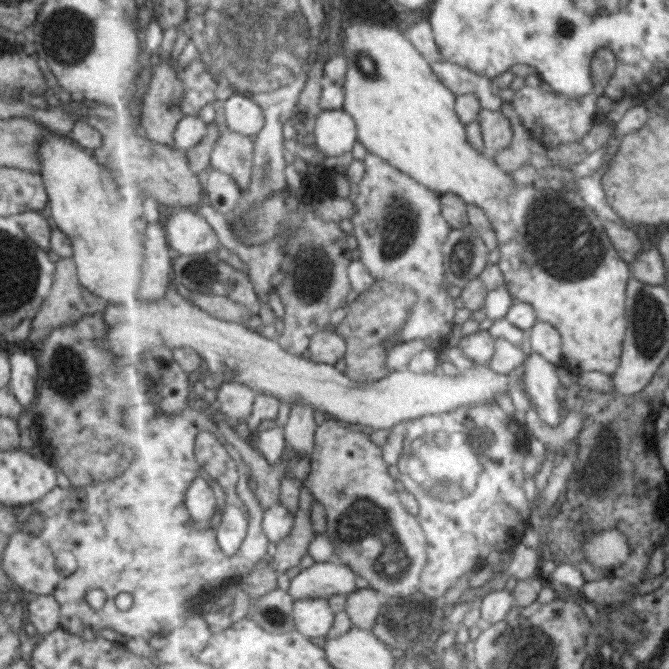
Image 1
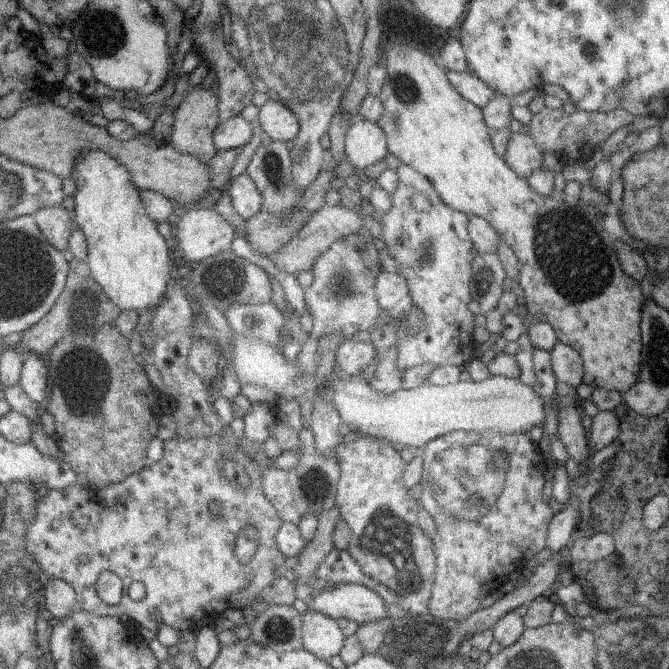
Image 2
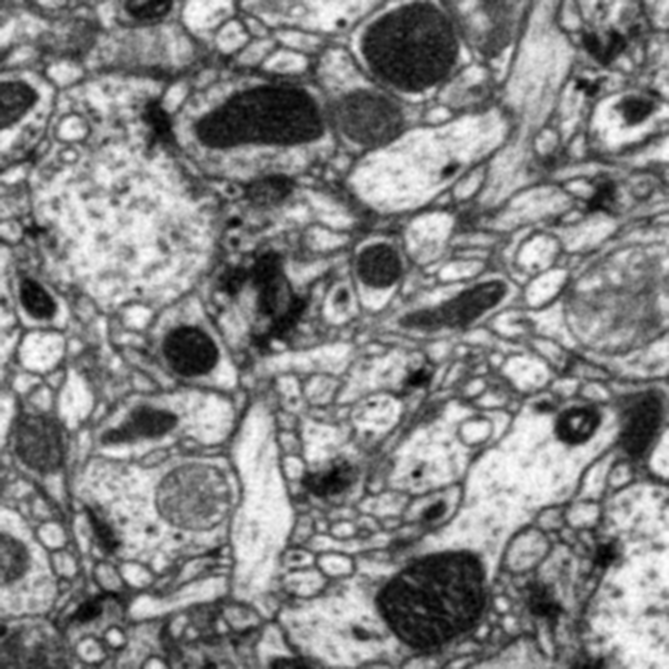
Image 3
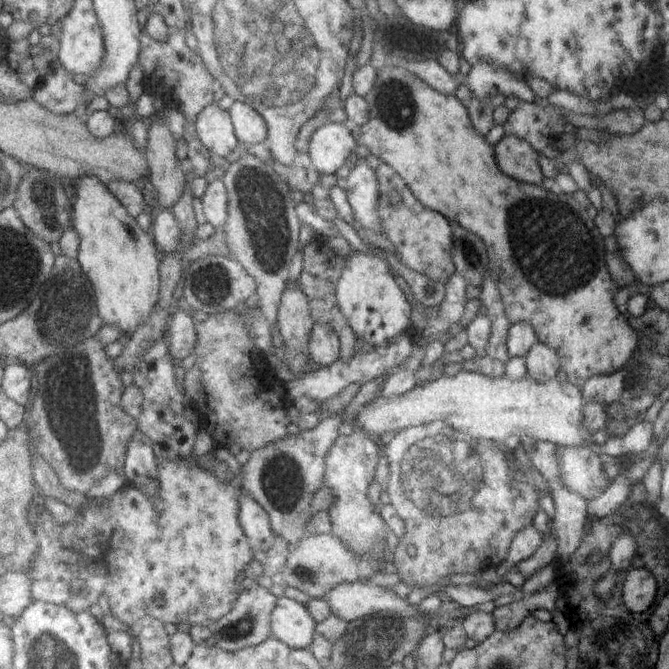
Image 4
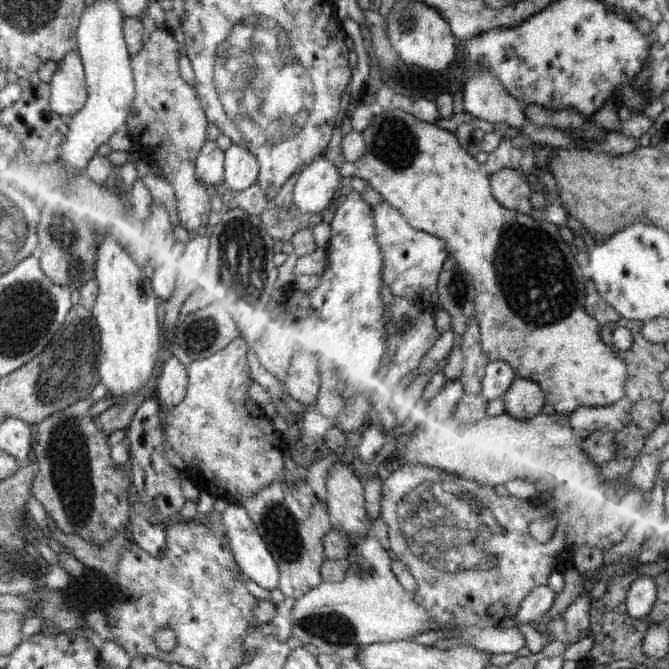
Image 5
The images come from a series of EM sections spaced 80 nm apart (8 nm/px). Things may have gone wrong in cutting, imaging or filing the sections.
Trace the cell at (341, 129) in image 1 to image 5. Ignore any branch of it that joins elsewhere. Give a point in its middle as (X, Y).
(315, 188)

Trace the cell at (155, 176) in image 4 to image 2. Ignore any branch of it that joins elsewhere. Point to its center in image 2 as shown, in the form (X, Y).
(197, 121)

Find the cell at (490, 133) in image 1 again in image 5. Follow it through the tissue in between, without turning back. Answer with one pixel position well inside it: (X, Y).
(510, 186)

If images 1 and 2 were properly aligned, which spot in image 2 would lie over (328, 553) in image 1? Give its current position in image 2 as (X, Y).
(344, 571)

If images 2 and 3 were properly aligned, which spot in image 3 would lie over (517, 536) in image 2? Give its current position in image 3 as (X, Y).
(139, 540)

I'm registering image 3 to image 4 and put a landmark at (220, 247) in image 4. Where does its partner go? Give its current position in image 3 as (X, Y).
(413, 273)

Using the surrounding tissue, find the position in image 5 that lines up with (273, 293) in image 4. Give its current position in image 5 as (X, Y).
(259, 338)

